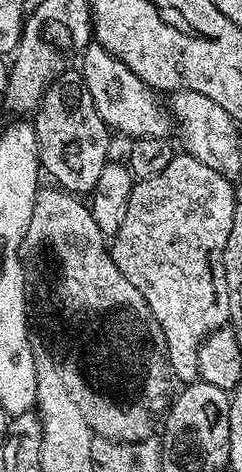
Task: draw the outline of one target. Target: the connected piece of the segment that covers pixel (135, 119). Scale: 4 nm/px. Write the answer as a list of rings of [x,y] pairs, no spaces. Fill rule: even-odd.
[[[96,41],[90,42],[79,55],[79,75],[85,87],[95,101],[95,109],[99,117],[103,117],[105,124],[114,132],[128,137],[130,140],[143,137],[172,136],[175,131],[175,120],[166,104],[159,100],[158,92],[148,87],[123,61],[119,61],[107,49],[103,49]]]

